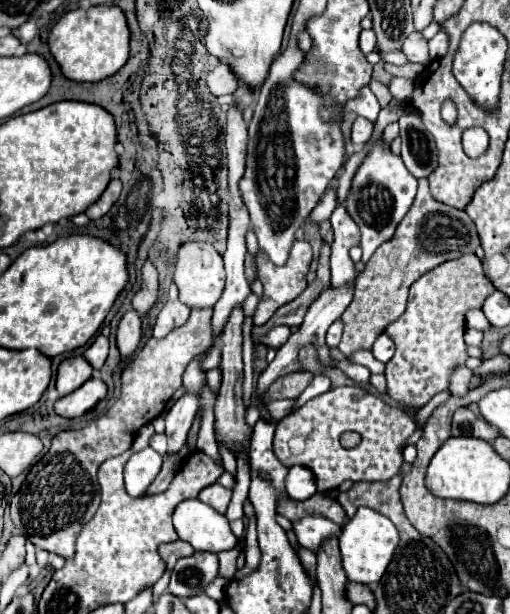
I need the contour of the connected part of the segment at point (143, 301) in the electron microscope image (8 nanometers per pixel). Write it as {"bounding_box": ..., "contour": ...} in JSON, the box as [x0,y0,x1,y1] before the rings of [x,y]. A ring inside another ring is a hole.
{"bounding_box":[132,261,158,317],"contour":[[[146,261],[142,267],[142,289],[134,295],[132,307],[144,317],[154,307],[156,299],[158,299],[158,271],[150,261]]]}

